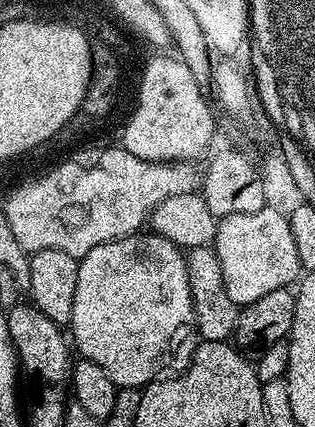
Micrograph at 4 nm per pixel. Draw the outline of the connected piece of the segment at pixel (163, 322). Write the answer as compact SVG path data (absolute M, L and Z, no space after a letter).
M143 235L93 246L79 260L77 292L73 294L69 336L74 351L82 359L97 362L118 389L142 389L162 368L182 369L190 364L197 343L187 257L164 236Z

